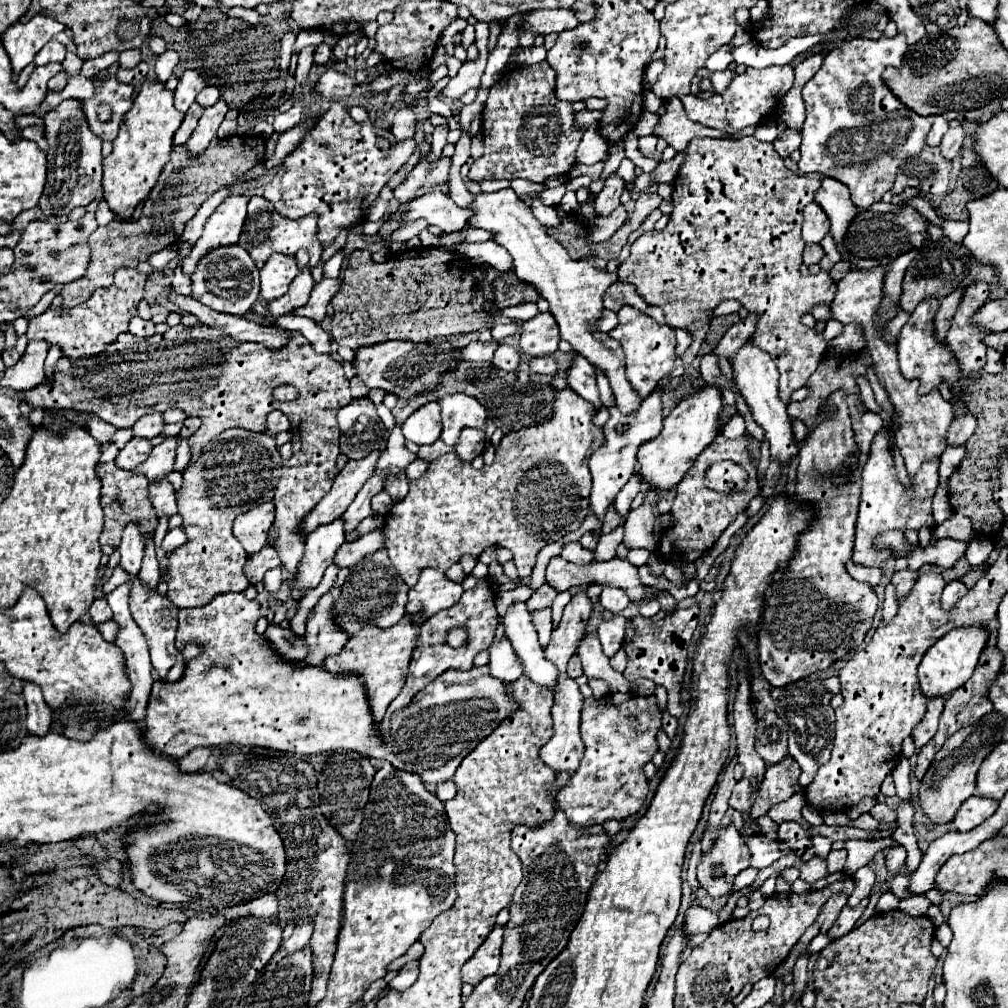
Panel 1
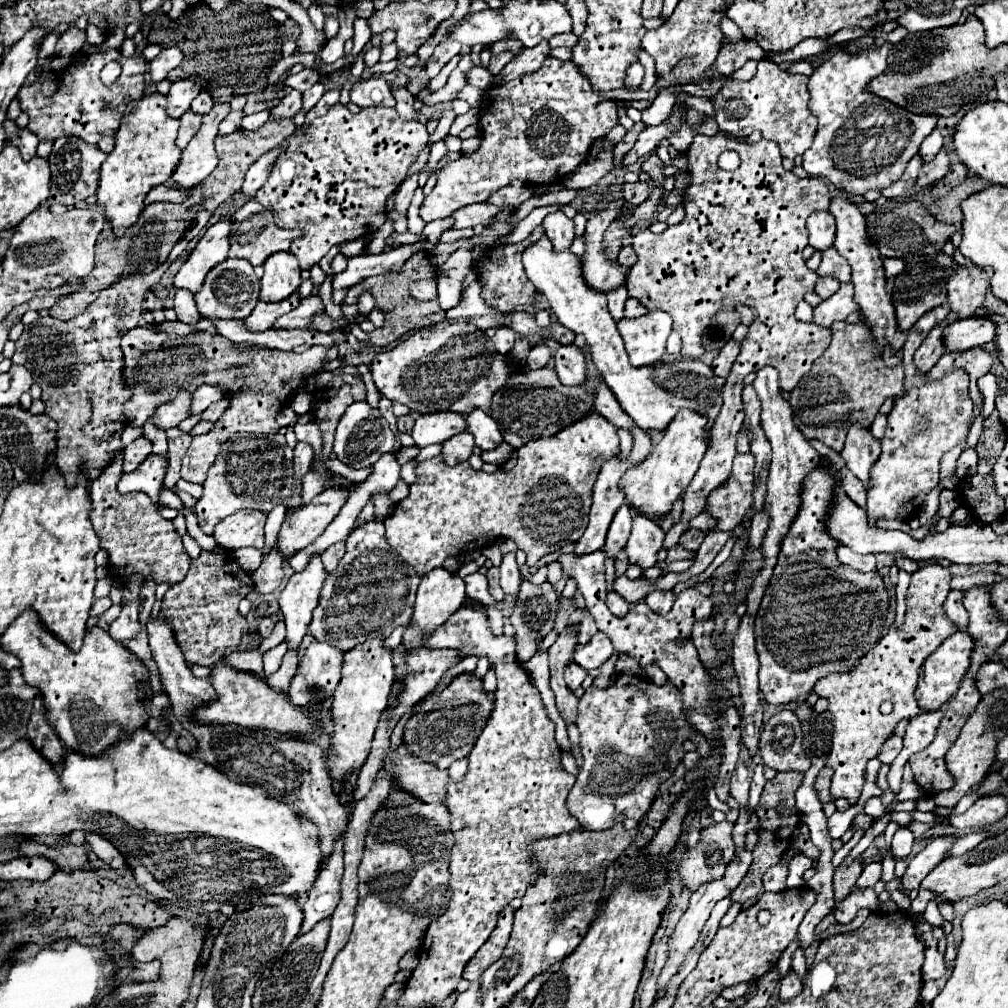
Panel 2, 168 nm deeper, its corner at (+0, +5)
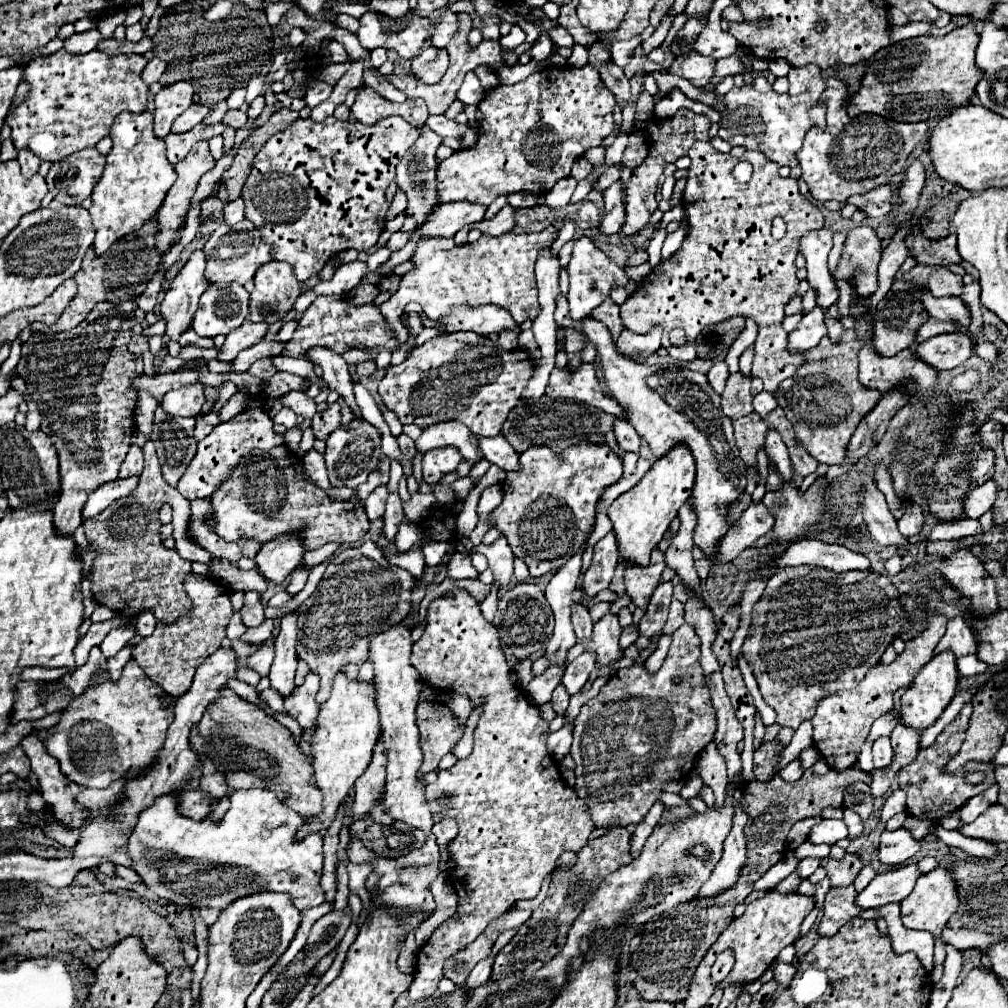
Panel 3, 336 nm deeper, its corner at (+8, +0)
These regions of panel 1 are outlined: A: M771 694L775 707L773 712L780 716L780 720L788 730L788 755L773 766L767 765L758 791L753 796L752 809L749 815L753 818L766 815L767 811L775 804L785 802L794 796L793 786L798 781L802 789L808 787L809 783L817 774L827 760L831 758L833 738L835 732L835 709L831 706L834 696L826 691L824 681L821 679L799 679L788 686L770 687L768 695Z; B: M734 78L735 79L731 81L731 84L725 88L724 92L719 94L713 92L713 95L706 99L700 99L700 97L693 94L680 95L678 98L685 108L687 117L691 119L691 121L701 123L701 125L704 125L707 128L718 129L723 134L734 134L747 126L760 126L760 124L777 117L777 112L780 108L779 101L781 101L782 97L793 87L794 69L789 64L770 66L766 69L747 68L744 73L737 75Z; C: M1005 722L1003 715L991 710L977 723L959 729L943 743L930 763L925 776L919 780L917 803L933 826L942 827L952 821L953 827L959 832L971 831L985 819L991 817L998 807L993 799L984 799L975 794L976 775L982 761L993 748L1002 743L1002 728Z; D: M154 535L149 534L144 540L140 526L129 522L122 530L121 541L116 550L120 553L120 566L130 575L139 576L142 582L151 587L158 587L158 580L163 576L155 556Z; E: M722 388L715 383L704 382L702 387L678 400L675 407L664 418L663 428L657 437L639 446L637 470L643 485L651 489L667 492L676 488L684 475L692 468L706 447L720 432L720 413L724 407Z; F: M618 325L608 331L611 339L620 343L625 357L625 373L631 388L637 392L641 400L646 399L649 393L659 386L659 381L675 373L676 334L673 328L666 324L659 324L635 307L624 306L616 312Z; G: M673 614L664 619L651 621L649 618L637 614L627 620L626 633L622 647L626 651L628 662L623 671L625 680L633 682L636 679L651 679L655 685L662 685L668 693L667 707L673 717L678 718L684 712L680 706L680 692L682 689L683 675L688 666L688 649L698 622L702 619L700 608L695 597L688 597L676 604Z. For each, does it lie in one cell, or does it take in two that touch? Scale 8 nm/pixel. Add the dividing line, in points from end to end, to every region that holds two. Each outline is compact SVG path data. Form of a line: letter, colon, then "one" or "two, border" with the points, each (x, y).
A: two, border (788, 755), (800, 767), (800, 772), (797, 776), (798, 780)
B: one
C: two, border (974, 794), (971, 794), (958, 807), (952, 820)
D: two, border (146, 540), (143, 546), (143, 555), (138, 575)
E: one
F: one
G: one

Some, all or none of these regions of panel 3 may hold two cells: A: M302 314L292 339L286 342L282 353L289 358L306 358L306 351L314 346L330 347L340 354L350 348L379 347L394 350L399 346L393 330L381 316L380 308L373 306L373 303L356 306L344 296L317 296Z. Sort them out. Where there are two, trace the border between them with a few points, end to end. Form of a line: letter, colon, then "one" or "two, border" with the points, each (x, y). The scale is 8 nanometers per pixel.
A: one

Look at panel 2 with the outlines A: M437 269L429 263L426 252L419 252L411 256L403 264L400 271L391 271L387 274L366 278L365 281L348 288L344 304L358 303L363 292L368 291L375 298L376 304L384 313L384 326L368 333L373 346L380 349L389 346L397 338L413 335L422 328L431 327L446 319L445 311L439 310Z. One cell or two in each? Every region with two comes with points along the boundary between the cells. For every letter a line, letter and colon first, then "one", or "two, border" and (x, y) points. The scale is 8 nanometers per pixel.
A: two, border (434, 278), (427, 277), (414, 281), (408, 287), (408, 293), (418, 300), (437, 299)

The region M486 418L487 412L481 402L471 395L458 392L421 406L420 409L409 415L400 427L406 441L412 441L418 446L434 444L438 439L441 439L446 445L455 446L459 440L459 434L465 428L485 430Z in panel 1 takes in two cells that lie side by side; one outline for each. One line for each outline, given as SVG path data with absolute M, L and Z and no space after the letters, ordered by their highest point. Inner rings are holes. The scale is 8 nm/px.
M458 392L446 395L437 402L442 418L440 439L446 445L455 446L465 428L485 430L487 412L475 397Z
M434 401L421 406L400 427L406 441L418 446L434 444L440 439L442 430L440 405Z

